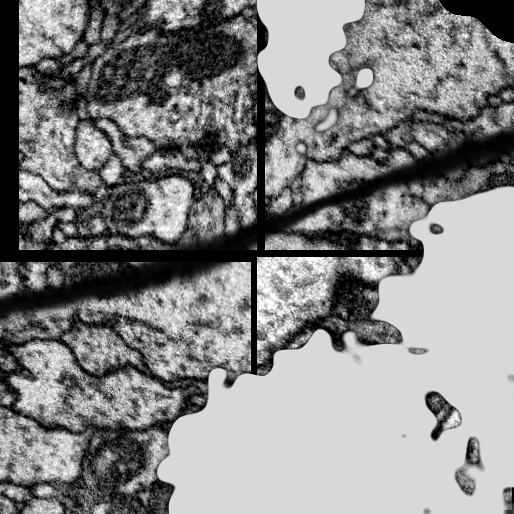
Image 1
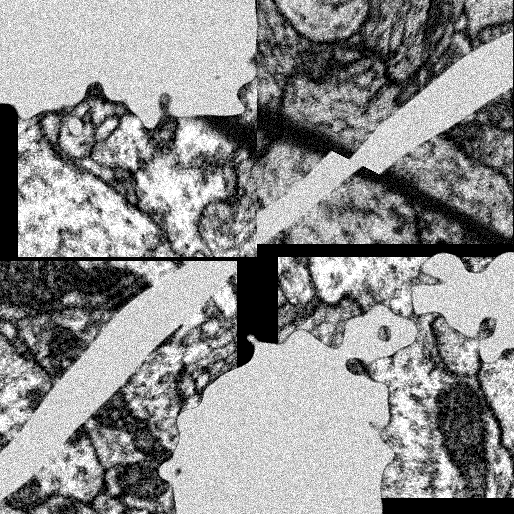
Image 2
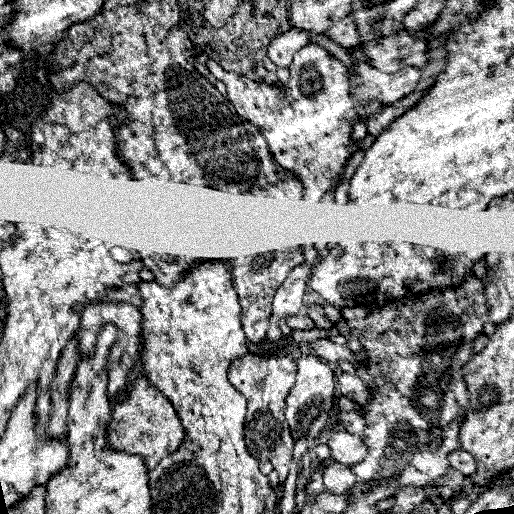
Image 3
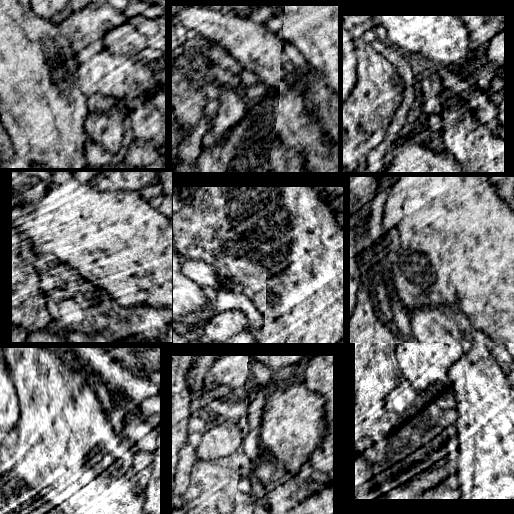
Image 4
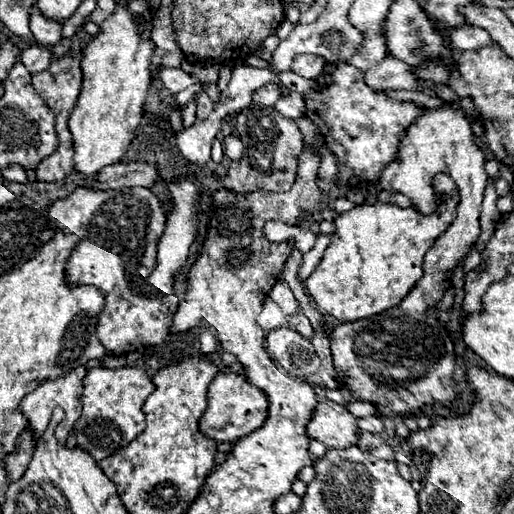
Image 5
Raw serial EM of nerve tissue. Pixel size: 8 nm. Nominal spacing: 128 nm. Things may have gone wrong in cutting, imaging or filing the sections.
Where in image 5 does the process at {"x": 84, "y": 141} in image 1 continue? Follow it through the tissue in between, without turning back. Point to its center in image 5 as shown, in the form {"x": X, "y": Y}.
{"x": 334, "y": 427}

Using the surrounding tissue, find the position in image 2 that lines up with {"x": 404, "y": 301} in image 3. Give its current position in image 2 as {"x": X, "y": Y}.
{"x": 96, "y": 310}

